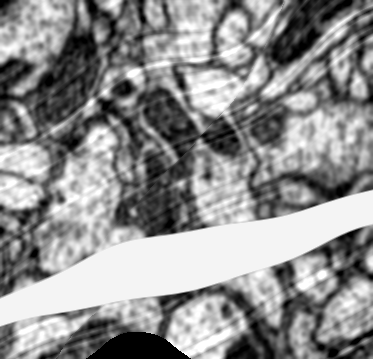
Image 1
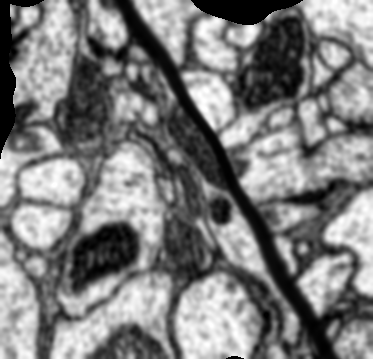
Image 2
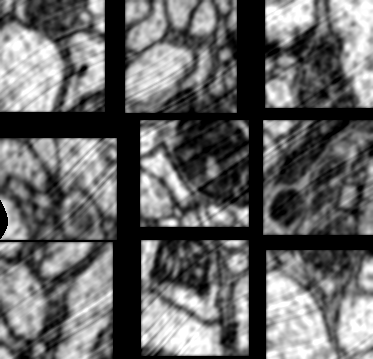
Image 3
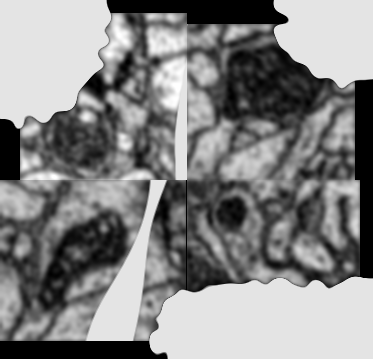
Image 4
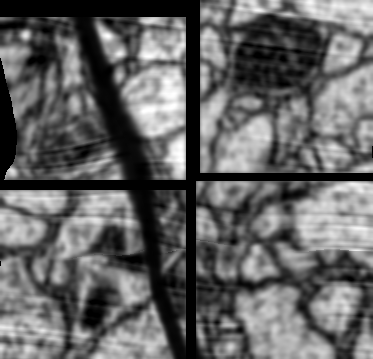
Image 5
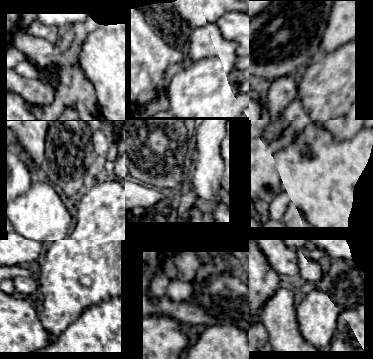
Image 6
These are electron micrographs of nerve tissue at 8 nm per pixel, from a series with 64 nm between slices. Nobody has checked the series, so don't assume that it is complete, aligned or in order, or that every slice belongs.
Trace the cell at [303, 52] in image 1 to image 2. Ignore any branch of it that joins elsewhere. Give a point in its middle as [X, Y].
[278, 69]

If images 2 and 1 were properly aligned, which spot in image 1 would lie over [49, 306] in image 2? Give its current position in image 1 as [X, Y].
[10, 271]

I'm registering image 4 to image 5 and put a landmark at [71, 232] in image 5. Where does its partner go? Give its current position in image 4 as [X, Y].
[66, 211]

